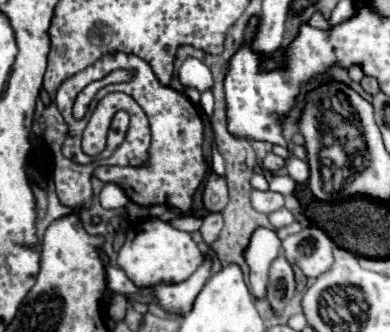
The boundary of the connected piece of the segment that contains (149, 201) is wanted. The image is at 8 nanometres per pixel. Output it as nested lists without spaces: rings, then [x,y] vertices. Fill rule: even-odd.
[[[114,54],[114,56],[104,56],[102,60],[96,60],[94,64],[90,64],[90,68],[84,68],[84,74],[106,74],[112,70],[132,70],[134,76],[128,82],[120,82],[120,84],[110,84],[106,88],[102,88],[86,115],[76,120],[72,116],[72,104],[66,104],[66,86],[62,84],[58,88],[56,94],[56,106],[62,112],[64,120],[68,122],[68,134],[63,143],[62,152],[65,157],[74,162],[86,163],[86,155],[82,153],[81,140],[85,126],[88,124],[92,112],[96,110],[98,102],[110,94],[110,92],[124,92],[128,96],[132,96],[140,108],[146,112],[148,120],[150,120],[150,132],[152,132],[152,142],[150,142],[150,166],[148,168],[120,168],[120,166],[100,166],[94,170],[94,176],[102,182],[112,182],[118,184],[126,196],[140,204],[140,206],[156,206],[156,204],[166,204],[170,208],[178,208],[184,216],[192,214],[192,200],[194,200],[194,192],[200,186],[204,172],[206,172],[206,162],[204,162],[204,154],[202,154],[202,140],[204,140],[204,126],[202,120],[196,112],[196,106],[190,104],[190,100],[186,100],[184,94],[158,84],[150,64],[146,64],[144,60],[140,60],[138,56],[126,56],[126,54]],[[77,155],[82,156],[82,160],[77,160]]]

